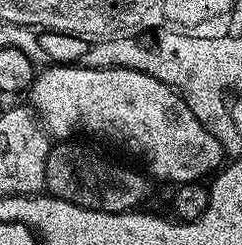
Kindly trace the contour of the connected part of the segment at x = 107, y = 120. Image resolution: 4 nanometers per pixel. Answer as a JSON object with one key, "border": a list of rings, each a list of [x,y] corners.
{"border":[[[49,66],[35,77],[28,102],[46,133],[55,139],[69,139],[82,129],[86,134],[103,134],[110,142],[127,142],[134,146],[135,156],[150,165],[149,173],[169,184],[205,179],[223,165],[222,142],[196,120],[182,95],[168,84],[142,70],[119,66],[98,70],[90,66]]]}

